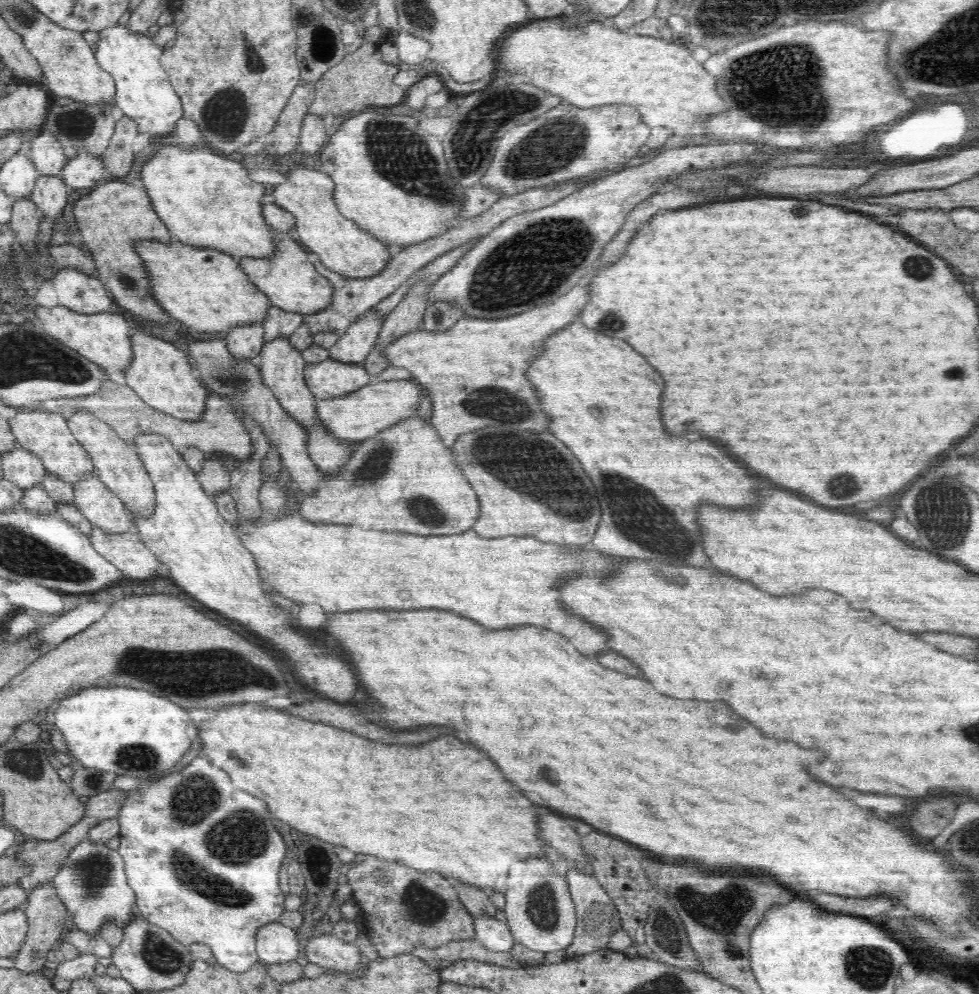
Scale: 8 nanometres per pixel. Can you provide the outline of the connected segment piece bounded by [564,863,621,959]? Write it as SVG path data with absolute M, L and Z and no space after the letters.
M570 864L566 868L564 875L568 876L567 883L575 905L575 913L577 914L574 942L571 942L571 945L566 948L566 958L575 959L596 950L596 946L588 946L590 938L592 938L592 944L594 944L594 938L598 936L621 932L621 920L617 906L612 903L611 898L598 884L598 881L582 871L582 865Z

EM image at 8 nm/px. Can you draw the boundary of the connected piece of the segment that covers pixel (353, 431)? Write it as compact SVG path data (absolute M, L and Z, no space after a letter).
M413 379L372 381L350 394L331 399L316 399L316 412L323 426L338 440L352 442L370 438L377 432L417 415L423 387Z

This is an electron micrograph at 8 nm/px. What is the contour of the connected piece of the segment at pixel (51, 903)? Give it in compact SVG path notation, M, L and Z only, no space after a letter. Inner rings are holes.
M44 883L35 886L28 895L28 900L24 904L24 912L27 915L28 932L20 950L16 952L14 967L24 973L42 972L46 957L52 946L56 944L56 940L63 934L62 926L70 916L68 910L64 907L54 883Z

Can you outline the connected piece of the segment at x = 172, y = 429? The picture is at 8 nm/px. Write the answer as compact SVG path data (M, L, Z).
M110 379L102 385L102 388L96 394L88 396L75 396L66 399L50 399L42 402L29 403L27 406L18 407L17 409L30 409L48 412L60 413L64 419L76 411L88 411L98 419L106 422L116 435L129 445L132 446L135 436L143 434L160 434L172 446L181 453L188 447L199 448L204 454L227 454L233 464L244 462L253 451L251 448L251 436L247 428L244 428L243 420L236 415L234 408L228 404L227 400L220 398L217 394L209 394L205 402L205 409L202 418L198 422L192 420L178 420L160 412L151 406L148 406L128 385L118 385Z

